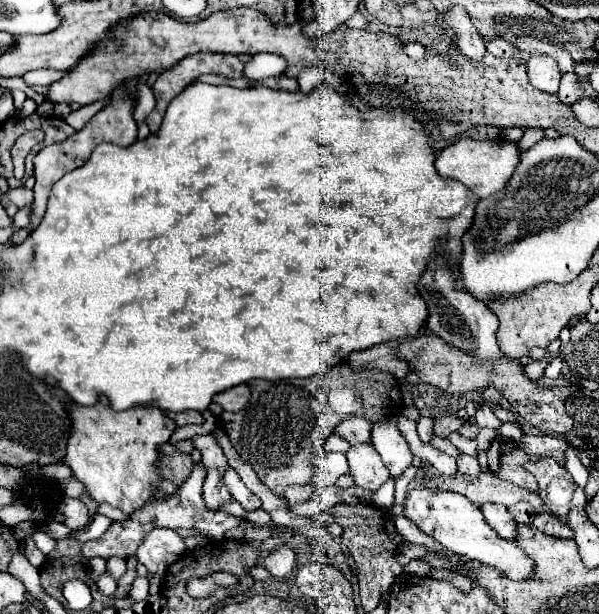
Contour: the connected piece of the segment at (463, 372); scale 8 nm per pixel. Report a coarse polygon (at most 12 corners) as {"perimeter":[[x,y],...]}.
{"perimeter":[[433,334],[395,358],[445,394],[499,390],[543,434],[565,436],[577,386],[539,388],[517,360],[481,362]]}

